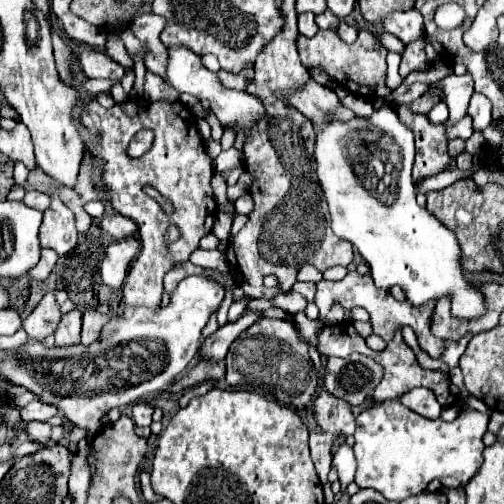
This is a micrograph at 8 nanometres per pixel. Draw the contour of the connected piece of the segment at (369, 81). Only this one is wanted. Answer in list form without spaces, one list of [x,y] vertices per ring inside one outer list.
[[[318,30],[314,38],[300,36],[298,38],[298,54],[304,66],[316,66],[324,70],[328,76],[332,76],[340,86],[344,86],[348,92],[358,96],[384,96],[390,90],[384,86],[386,78],[386,48],[380,46],[378,38],[372,32],[360,30],[358,40],[354,44],[342,42],[336,32]]]

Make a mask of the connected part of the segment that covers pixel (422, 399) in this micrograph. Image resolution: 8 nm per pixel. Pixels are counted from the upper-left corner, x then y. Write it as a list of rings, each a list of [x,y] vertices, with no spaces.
[[[414,388],[408,394],[400,396],[400,404],[410,408],[412,412],[426,416],[426,418],[438,418],[442,406],[438,404],[434,392],[428,392],[428,388]]]

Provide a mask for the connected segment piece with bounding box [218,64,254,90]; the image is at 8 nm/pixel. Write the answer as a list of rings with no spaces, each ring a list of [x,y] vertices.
[[[248,64],[248,68],[242,68],[242,70],[236,72],[236,74],[220,70],[218,76],[220,76],[222,84],[228,89],[244,90],[244,88],[248,86],[248,82],[252,80],[252,76],[254,76],[254,68]]]

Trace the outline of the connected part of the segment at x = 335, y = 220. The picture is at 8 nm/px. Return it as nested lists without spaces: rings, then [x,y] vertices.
[[[380,108],[376,110],[370,118],[352,118],[352,120],[330,120],[322,130],[316,132],[316,144],[314,144],[314,162],[316,162],[316,180],[324,192],[324,198],[326,198],[326,204],[328,204],[328,210],[330,210],[330,226],[334,230],[336,236],[340,236],[342,240],[348,240],[352,246],[356,246],[356,250],[362,254],[362,258],[366,260],[366,264],[370,266],[370,274],[374,278],[374,284],[376,286],[382,286],[382,288],[392,288],[394,284],[402,286],[404,292],[406,292],[406,298],[414,304],[414,306],[422,306],[424,302],[428,302],[430,298],[440,298],[440,296],[448,296],[452,298],[452,316],[456,318],[476,318],[480,314],[484,314],[484,300],[482,300],[482,294],[474,288],[472,282],[464,280],[462,276],[462,266],[460,266],[460,246],[456,242],[456,236],[452,232],[448,232],[448,228],[444,224],[440,224],[426,208],[420,208],[416,204],[416,188],[412,184],[412,164],[414,164],[414,134],[412,130],[402,124],[398,120],[398,114],[392,110],[392,108]]]

